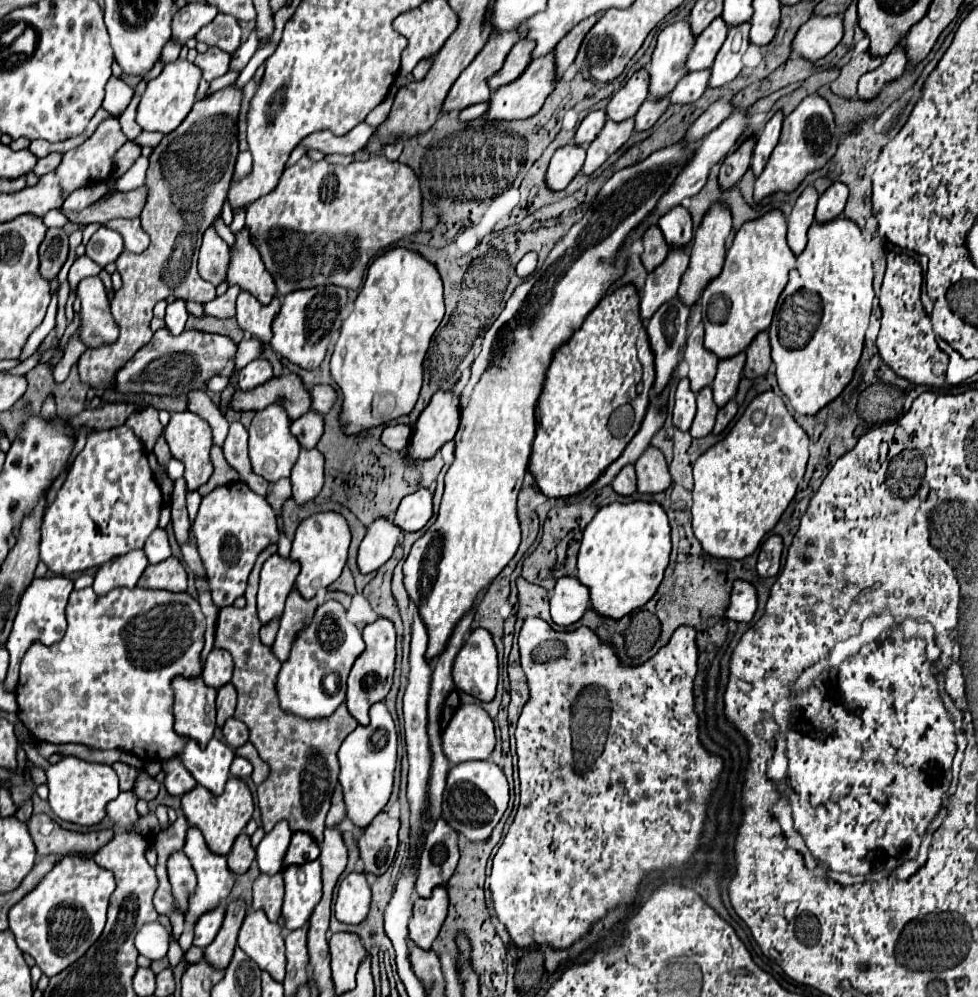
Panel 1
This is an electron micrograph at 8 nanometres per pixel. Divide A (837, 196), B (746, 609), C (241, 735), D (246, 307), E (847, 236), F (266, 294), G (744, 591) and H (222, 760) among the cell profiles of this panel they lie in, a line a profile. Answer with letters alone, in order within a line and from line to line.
A
B G
C
D
E
F
H

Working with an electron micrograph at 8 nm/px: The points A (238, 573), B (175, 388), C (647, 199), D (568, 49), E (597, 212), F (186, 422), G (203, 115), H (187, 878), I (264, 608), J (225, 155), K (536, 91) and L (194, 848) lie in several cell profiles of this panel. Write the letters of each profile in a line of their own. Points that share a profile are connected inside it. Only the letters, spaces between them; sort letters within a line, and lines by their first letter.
A
B
C E
D
F
G J
H
I
K
L

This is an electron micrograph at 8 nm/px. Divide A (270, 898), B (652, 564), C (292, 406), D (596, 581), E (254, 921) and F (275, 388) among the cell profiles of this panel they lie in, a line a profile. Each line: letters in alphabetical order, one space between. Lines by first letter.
A
B D
C F
E

